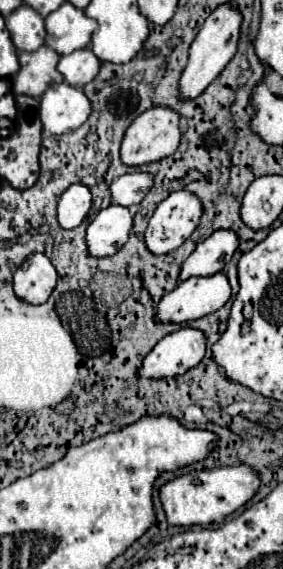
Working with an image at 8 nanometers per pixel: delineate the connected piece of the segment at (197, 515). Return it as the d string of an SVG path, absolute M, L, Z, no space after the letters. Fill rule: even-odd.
M242 463L236 467L218 467L212 471L206 469L176 477L174 481L166 483L160 489L160 499L170 525L178 527L210 525L210 523L222 523L228 515L246 505L258 493L258 487L260 487L258 471Z

